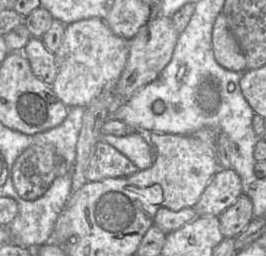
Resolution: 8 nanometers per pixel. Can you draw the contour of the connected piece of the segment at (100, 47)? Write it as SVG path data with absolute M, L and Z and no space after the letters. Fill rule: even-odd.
M93 17L66 25L62 43L54 54L56 78L51 88L67 107L86 108L102 91L114 94L128 59L129 41L113 34L103 19Z

